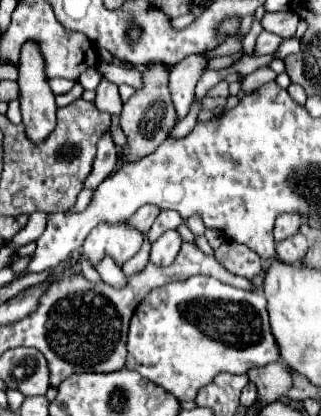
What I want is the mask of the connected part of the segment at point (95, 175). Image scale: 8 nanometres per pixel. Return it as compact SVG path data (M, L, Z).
M107 132L97 146L97 156L93 162L93 170L83 182L83 188L97 188L113 170L117 168L117 148L111 140L111 134Z

